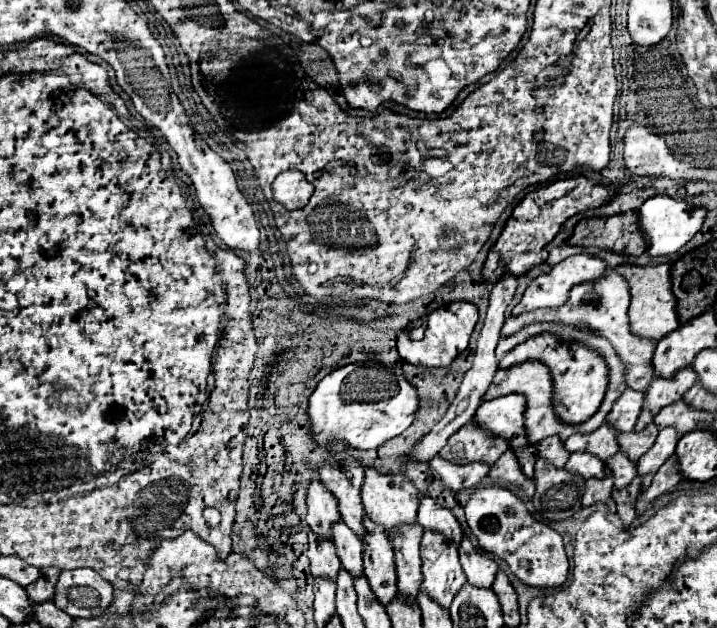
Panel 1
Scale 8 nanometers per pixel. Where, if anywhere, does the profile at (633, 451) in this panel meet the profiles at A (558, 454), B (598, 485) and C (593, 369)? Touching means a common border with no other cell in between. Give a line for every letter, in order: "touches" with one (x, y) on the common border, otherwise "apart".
A: apart
B: apart
C: apart

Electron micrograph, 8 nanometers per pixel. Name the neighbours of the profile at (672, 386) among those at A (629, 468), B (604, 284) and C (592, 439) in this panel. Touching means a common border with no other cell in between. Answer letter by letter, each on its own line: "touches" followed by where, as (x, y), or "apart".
A: apart
B: touches (649, 383)
C: apart

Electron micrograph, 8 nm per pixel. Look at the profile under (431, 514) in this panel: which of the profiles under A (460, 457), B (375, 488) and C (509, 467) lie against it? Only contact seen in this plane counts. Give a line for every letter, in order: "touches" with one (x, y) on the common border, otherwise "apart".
A: apart
B: touches (418, 506)
C: apart

